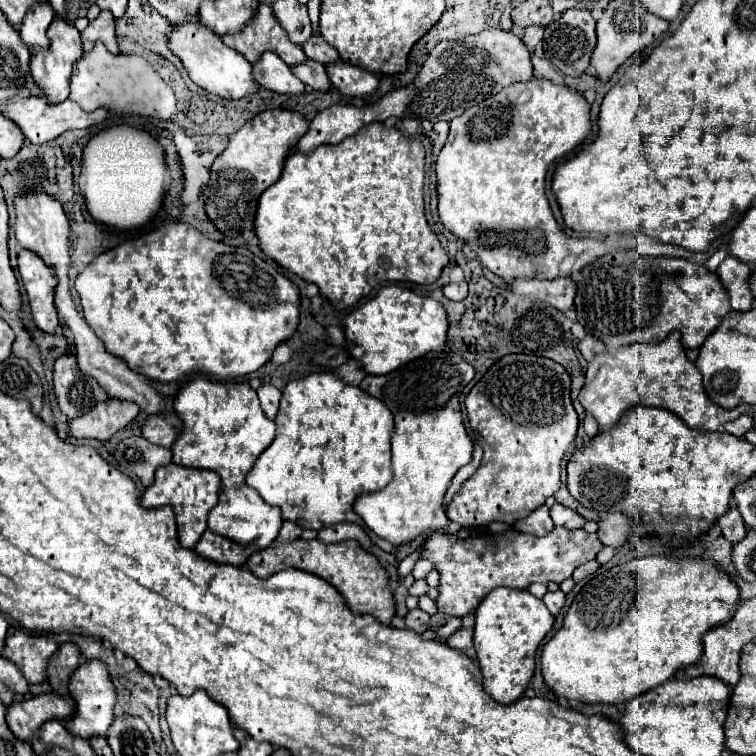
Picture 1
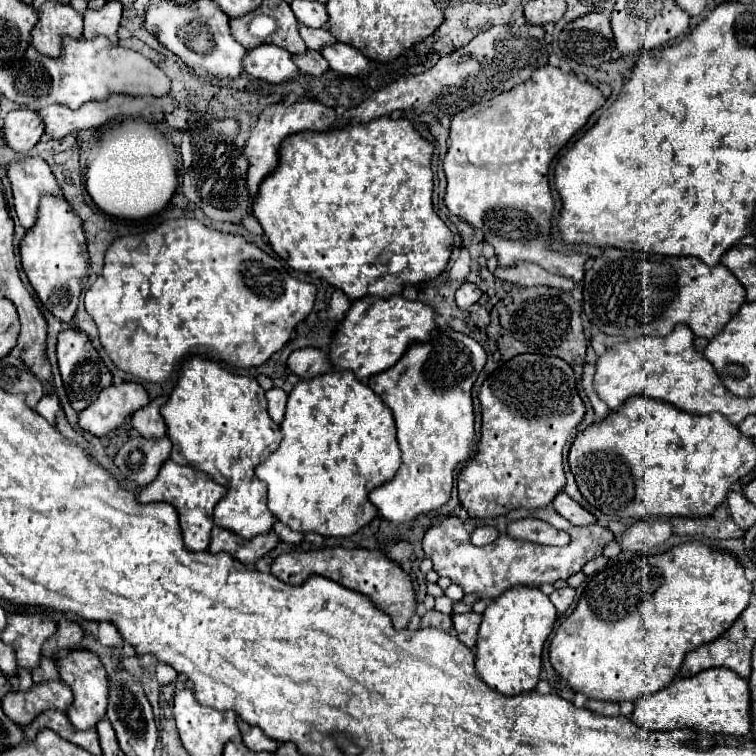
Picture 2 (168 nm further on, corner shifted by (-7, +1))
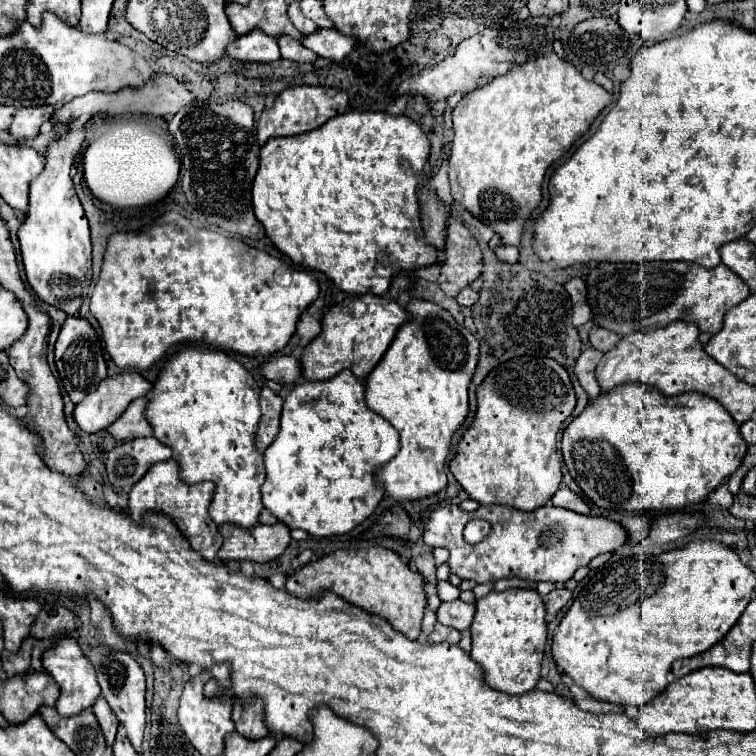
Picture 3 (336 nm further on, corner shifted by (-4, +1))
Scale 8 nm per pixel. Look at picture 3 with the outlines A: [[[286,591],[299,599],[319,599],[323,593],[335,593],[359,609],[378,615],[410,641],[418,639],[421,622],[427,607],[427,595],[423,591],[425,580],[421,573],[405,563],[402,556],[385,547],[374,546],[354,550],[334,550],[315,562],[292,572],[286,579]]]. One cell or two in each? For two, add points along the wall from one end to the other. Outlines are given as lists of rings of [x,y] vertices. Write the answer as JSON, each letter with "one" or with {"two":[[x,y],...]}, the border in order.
{"A":"one"}

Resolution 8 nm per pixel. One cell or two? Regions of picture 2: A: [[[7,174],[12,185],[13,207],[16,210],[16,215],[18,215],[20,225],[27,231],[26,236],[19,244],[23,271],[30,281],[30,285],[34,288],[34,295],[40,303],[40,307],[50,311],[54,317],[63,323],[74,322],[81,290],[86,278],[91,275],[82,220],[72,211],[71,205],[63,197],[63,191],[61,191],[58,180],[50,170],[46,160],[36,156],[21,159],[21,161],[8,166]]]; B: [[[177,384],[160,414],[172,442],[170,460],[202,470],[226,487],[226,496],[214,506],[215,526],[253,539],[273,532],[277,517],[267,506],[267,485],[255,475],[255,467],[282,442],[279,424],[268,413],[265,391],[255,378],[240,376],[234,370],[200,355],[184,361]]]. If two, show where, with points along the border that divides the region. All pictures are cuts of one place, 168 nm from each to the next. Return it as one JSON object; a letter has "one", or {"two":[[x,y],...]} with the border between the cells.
{"A":{"two":[[62,196],[48,193],[40,201],[37,218],[27,232]]},"B":"one"}

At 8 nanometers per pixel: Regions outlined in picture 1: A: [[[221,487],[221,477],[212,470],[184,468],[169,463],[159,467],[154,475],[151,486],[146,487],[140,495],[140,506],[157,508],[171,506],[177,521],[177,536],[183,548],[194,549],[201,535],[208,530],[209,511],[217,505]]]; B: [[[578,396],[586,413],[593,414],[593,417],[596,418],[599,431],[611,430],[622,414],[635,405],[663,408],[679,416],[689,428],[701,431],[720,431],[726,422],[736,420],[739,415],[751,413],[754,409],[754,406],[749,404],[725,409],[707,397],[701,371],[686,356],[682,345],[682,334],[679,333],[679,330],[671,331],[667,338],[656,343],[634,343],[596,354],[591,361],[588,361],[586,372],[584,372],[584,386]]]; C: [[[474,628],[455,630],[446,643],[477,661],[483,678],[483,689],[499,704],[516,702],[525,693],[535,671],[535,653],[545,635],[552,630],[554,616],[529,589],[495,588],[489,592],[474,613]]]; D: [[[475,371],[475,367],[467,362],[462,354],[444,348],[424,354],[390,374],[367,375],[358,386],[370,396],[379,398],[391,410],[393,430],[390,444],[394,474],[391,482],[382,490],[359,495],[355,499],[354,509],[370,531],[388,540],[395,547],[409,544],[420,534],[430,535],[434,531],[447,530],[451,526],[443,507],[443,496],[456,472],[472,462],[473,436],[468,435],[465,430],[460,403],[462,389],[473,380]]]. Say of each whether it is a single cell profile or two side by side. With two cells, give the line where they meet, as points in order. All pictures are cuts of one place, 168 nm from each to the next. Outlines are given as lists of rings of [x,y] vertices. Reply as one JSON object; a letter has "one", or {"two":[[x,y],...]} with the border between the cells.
{"A":"one","B":"one","C":{"two":[[474,628],[472,642],[476,660]]},"D":"one"}

